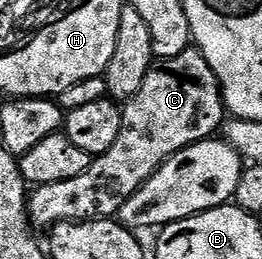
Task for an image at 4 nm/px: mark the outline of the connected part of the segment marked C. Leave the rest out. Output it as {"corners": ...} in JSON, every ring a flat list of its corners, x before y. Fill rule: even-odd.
{"corners":[[186,48,177,58,168,60,156,59,151,65,149,74,145,74,145,82,141,82,141,90,132,100,122,105,123,121,121,134,117,134,117,142,105,150,105,154,94,157,91,165,77,178,69,178,65,182,40,184,30,193,29,215,32,225,36,229,50,230,56,224,65,224,76,220,97,220,100,218,118,217,121,206,137,194,137,190,152,174,169,158,173,158,190,144,214,137,220,131,225,120,225,105,223,102,223,89,219,86,217,74,205,62,205,58,198,48]]}

